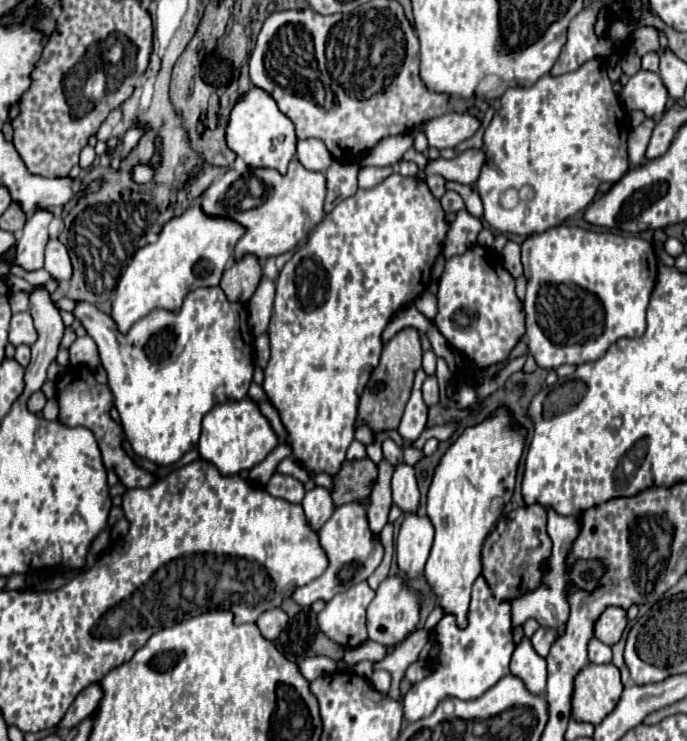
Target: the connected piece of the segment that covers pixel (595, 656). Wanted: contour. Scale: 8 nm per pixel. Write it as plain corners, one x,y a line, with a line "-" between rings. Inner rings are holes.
597,638
589,640
589,662
595,662
595,664
611,662
611,648
599,642

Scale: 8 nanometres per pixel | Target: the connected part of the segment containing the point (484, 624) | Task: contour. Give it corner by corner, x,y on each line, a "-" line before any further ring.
479,576
471,588
467,626
457,628
457,620
453,620
453,616
443,616
437,626
429,630
429,634
431,640
437,642
441,648
437,656
427,660
427,664
431,666
431,674
425,676
421,682
411,684
409,692
405,694
403,710
407,722
417,722
419,718
431,716
437,704
449,696
459,700
475,700
509,674
509,660
515,650
511,602
497,600
497,596
489,592
489,584
485,584
485,578

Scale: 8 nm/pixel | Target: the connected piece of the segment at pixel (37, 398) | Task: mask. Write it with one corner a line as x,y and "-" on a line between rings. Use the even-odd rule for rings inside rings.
39,390
39,392
35,392
31,398
29,398
29,402
27,402
27,406
29,406
29,410
33,412
33,414
39,414
41,410
43,410
43,406
45,406
45,394

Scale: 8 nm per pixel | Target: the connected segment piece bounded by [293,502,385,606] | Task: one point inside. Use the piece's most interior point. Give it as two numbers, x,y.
354,552

